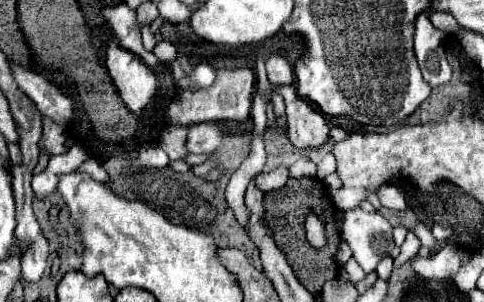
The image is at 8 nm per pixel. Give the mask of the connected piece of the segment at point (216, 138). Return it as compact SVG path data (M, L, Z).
M202 122L188 128L188 150L190 154L214 152L220 148L226 132L220 122Z

